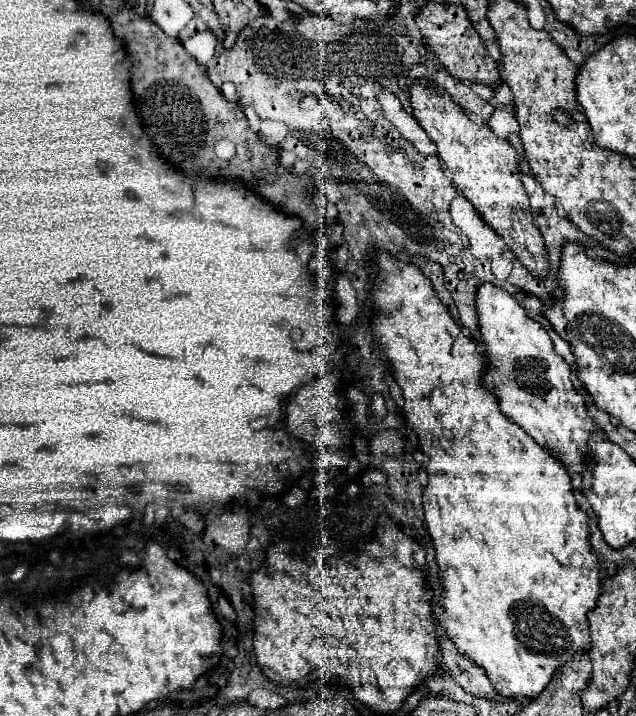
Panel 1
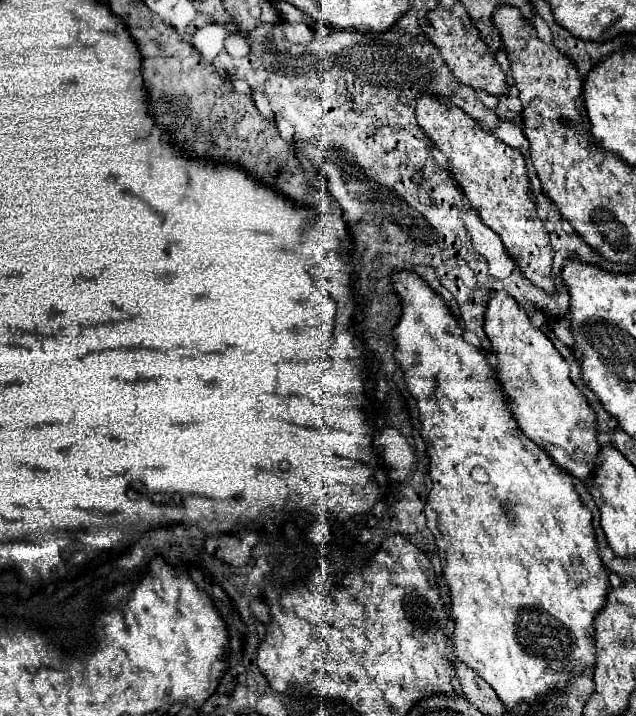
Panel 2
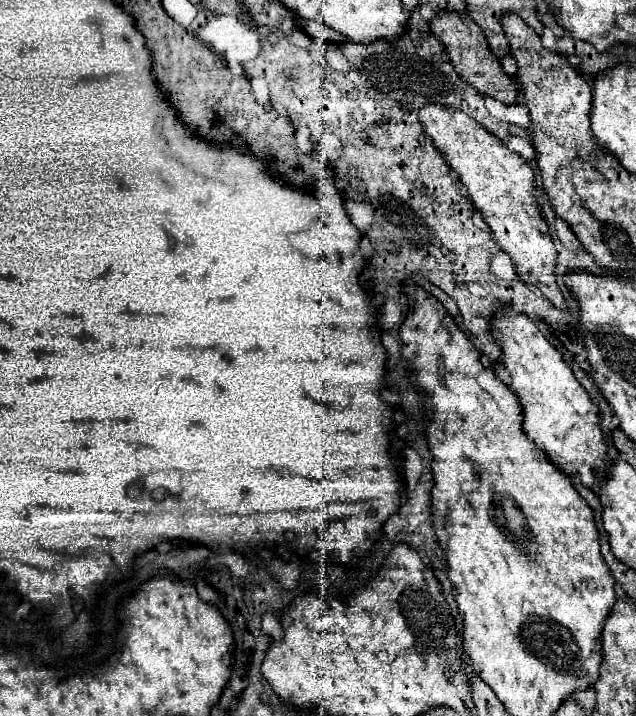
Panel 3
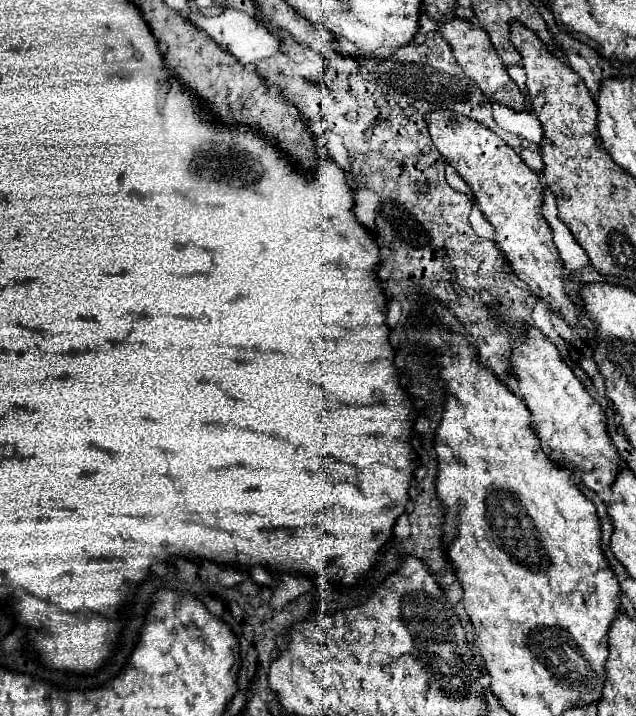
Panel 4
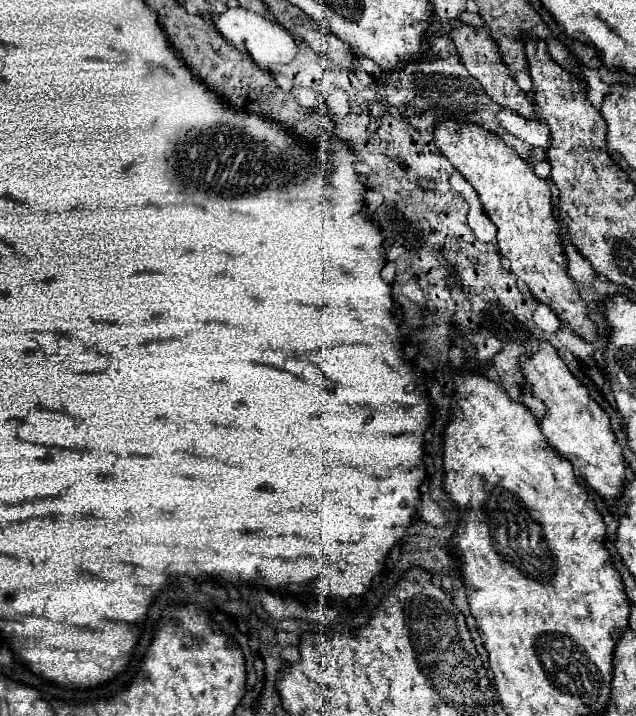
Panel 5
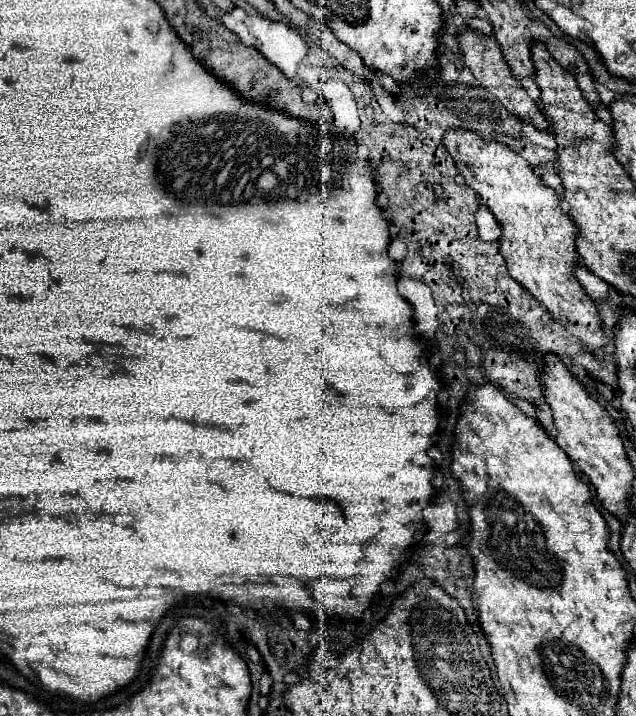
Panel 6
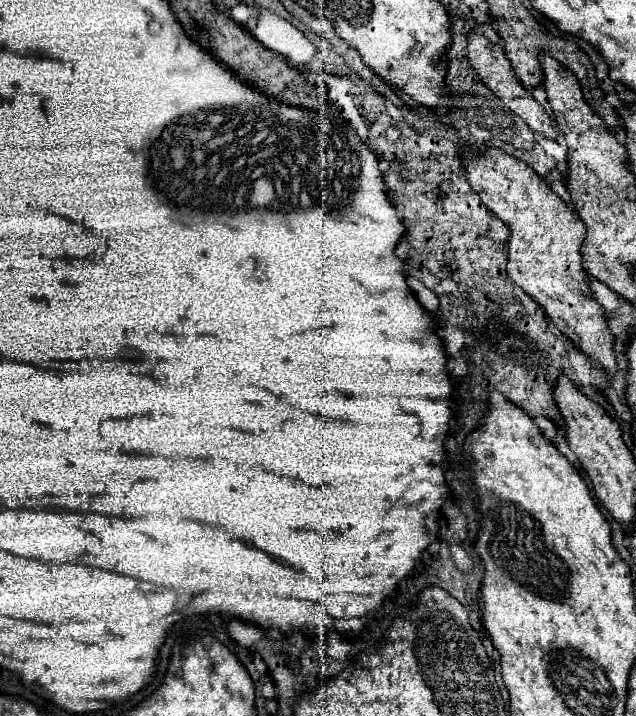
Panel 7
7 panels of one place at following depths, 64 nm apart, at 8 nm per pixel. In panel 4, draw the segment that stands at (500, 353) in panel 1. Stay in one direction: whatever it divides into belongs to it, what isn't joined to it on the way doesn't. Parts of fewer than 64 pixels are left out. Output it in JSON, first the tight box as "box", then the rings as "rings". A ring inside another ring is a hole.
{"box":[510,328,620,492],"rings":[[[528,328],[526,336],[512,340],[510,362],[520,384],[520,396],[532,412],[532,428],[542,440],[546,456],[560,466],[580,470],[582,482],[594,492],[610,488],[620,472],[620,456],[608,436],[604,410],[560,358],[556,346],[538,328]]]}

